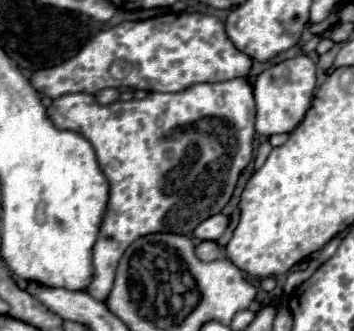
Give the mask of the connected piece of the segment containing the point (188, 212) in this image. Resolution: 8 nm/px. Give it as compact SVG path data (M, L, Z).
M246 78L194 84L174 94L152 92L144 100L120 100L108 106L100 106L92 94L68 94L50 104L48 116L56 128L74 130L90 140L100 168L110 182L108 212L94 244L94 282L88 288L88 294L100 302L104 302L112 290L120 256L136 238L168 230L186 236L192 234L200 222L218 214L228 204L240 172L252 160L256 104L252 84Z

